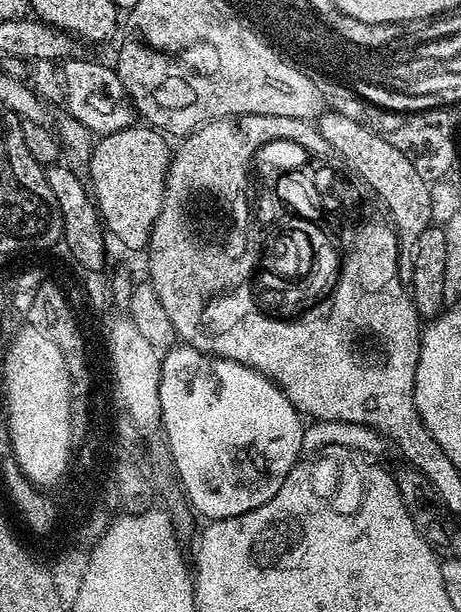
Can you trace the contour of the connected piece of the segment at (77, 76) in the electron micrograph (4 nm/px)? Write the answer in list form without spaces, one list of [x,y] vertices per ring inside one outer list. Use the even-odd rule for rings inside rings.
[[[70,58],[62,66],[62,84],[65,107],[68,114],[83,123],[85,127],[102,137],[115,131],[125,130],[136,124],[137,112],[132,104],[124,99],[124,89],[116,68],[89,61],[87,59]]]

